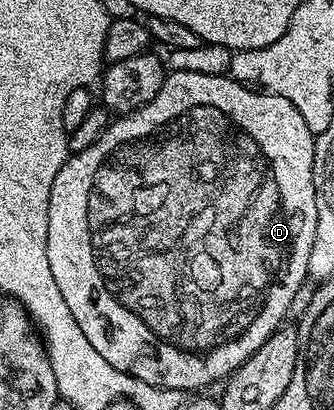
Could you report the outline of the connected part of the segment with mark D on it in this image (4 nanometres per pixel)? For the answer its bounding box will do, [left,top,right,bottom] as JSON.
[47,70,317,392]

